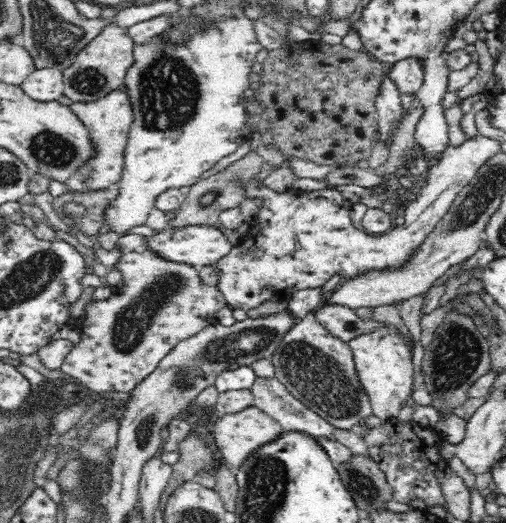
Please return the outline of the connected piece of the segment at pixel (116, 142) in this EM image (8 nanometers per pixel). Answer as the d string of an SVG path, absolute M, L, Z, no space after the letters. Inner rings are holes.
M119 87L115 93L101 97L89 103L73 103L70 110L79 117L84 128L87 129L92 152L90 156L69 176L64 179L66 193L105 192L117 186L123 169L125 169L125 149L128 143L128 134L131 122L134 120L132 107L123 93L124 87Z

